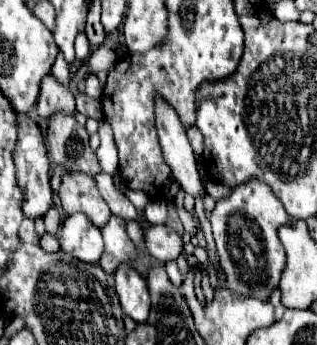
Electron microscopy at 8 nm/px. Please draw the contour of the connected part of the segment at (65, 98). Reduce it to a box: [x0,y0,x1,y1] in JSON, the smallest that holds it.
[37,73,75,127]

